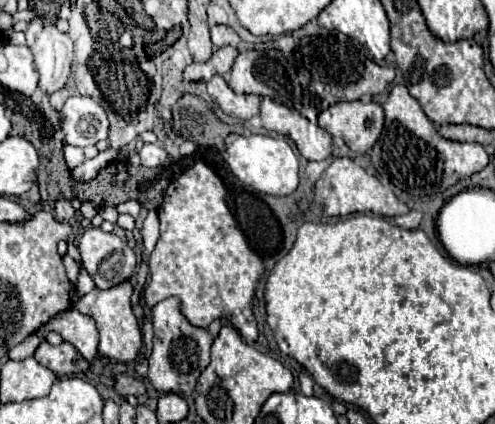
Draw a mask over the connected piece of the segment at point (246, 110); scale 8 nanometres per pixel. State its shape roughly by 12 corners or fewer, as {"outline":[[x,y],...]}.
{"outline":[[222,76],[208,82],[208,94],[224,114],[250,120],[260,98],[236,94]]}

